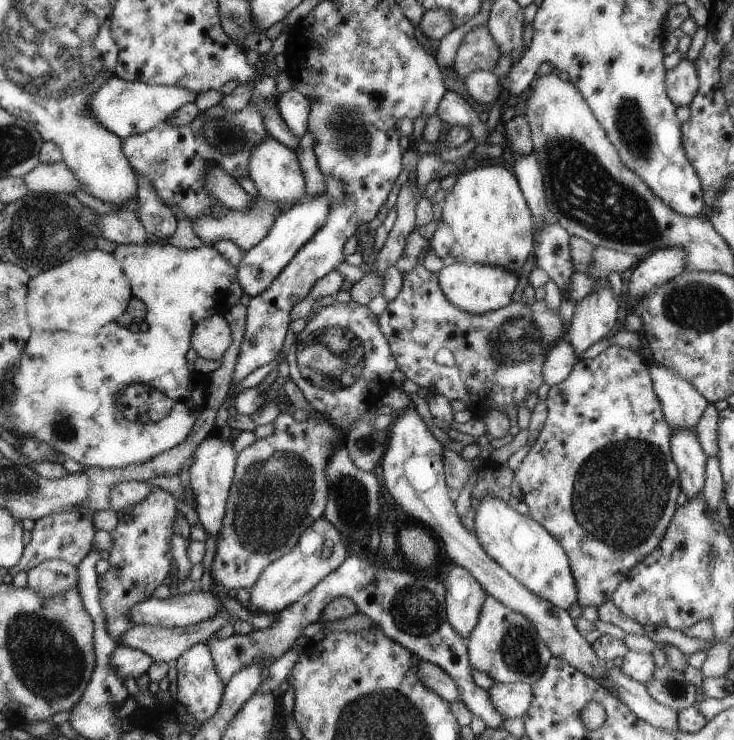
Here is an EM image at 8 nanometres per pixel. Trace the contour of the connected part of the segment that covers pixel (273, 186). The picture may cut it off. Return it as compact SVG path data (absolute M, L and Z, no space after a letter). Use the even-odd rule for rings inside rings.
M271 135L258 146L251 146L251 162L248 164L249 178L254 181L262 199L272 204L282 204L285 208L290 202L298 202L306 195L306 180L298 162L296 151L276 140Z

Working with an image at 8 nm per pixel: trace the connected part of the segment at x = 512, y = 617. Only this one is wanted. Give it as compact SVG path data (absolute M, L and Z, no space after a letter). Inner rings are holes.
M490 595L483 604L478 626L467 640L467 647L473 668L486 672L497 683L524 682L531 685L544 674L554 655L527 616Z

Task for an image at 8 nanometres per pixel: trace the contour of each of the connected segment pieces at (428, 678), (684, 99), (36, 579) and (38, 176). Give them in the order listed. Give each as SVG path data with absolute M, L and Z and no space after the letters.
M423 659L416 660L416 664L418 664L416 670L418 670L420 680L423 680L430 690L435 690L449 703L460 700L456 682L443 668Z
M682 59L667 72L667 92L676 105L686 106L699 91L699 69L694 61Z
M62 559L46 560L28 573L28 585L42 596L58 596L80 586L80 570Z
M64 160L53 164L40 164L36 170L25 176L28 186L34 193L57 192L75 194L76 191L85 190L76 176L76 172Z

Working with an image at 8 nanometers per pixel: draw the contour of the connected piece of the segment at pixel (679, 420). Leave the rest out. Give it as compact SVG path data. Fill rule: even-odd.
M653 363L651 368L652 380L655 381L656 392L659 393L659 400L663 405L663 413L668 424L673 430L695 430L704 414L704 409L708 408L708 400L704 398L690 382L684 380L680 374L664 368L659 364Z

